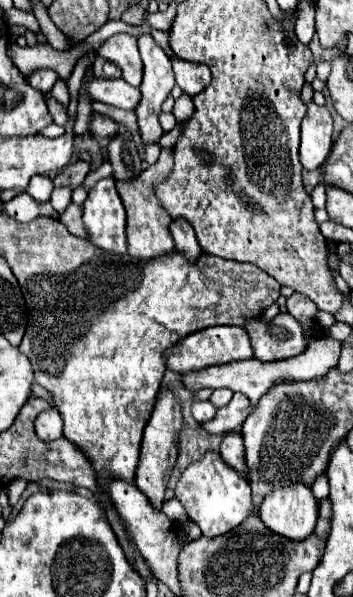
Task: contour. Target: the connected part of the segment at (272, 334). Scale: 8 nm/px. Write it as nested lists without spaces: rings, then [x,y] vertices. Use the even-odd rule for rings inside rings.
[[[277,314],[269,322],[257,316],[245,324],[245,332],[249,334],[253,356],[261,362],[285,360],[305,350],[301,324],[289,314]]]

